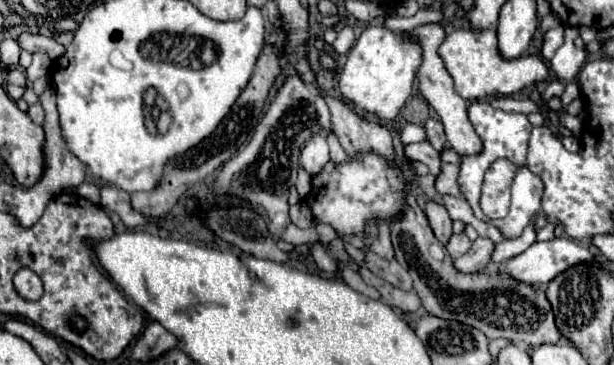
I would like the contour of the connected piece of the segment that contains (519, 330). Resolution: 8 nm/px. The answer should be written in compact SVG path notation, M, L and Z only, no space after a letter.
M407 189L403 215L391 223L391 241L395 249L395 259L411 273L413 289L431 315L471 325L483 331L489 339L505 337L513 343L523 343L529 347L561 341L561 333L555 325L551 305L541 287L511 283L511 279L503 279L497 273L457 273L451 267L451 257L447 255L445 245L435 239L423 209L417 205L415 195Z

